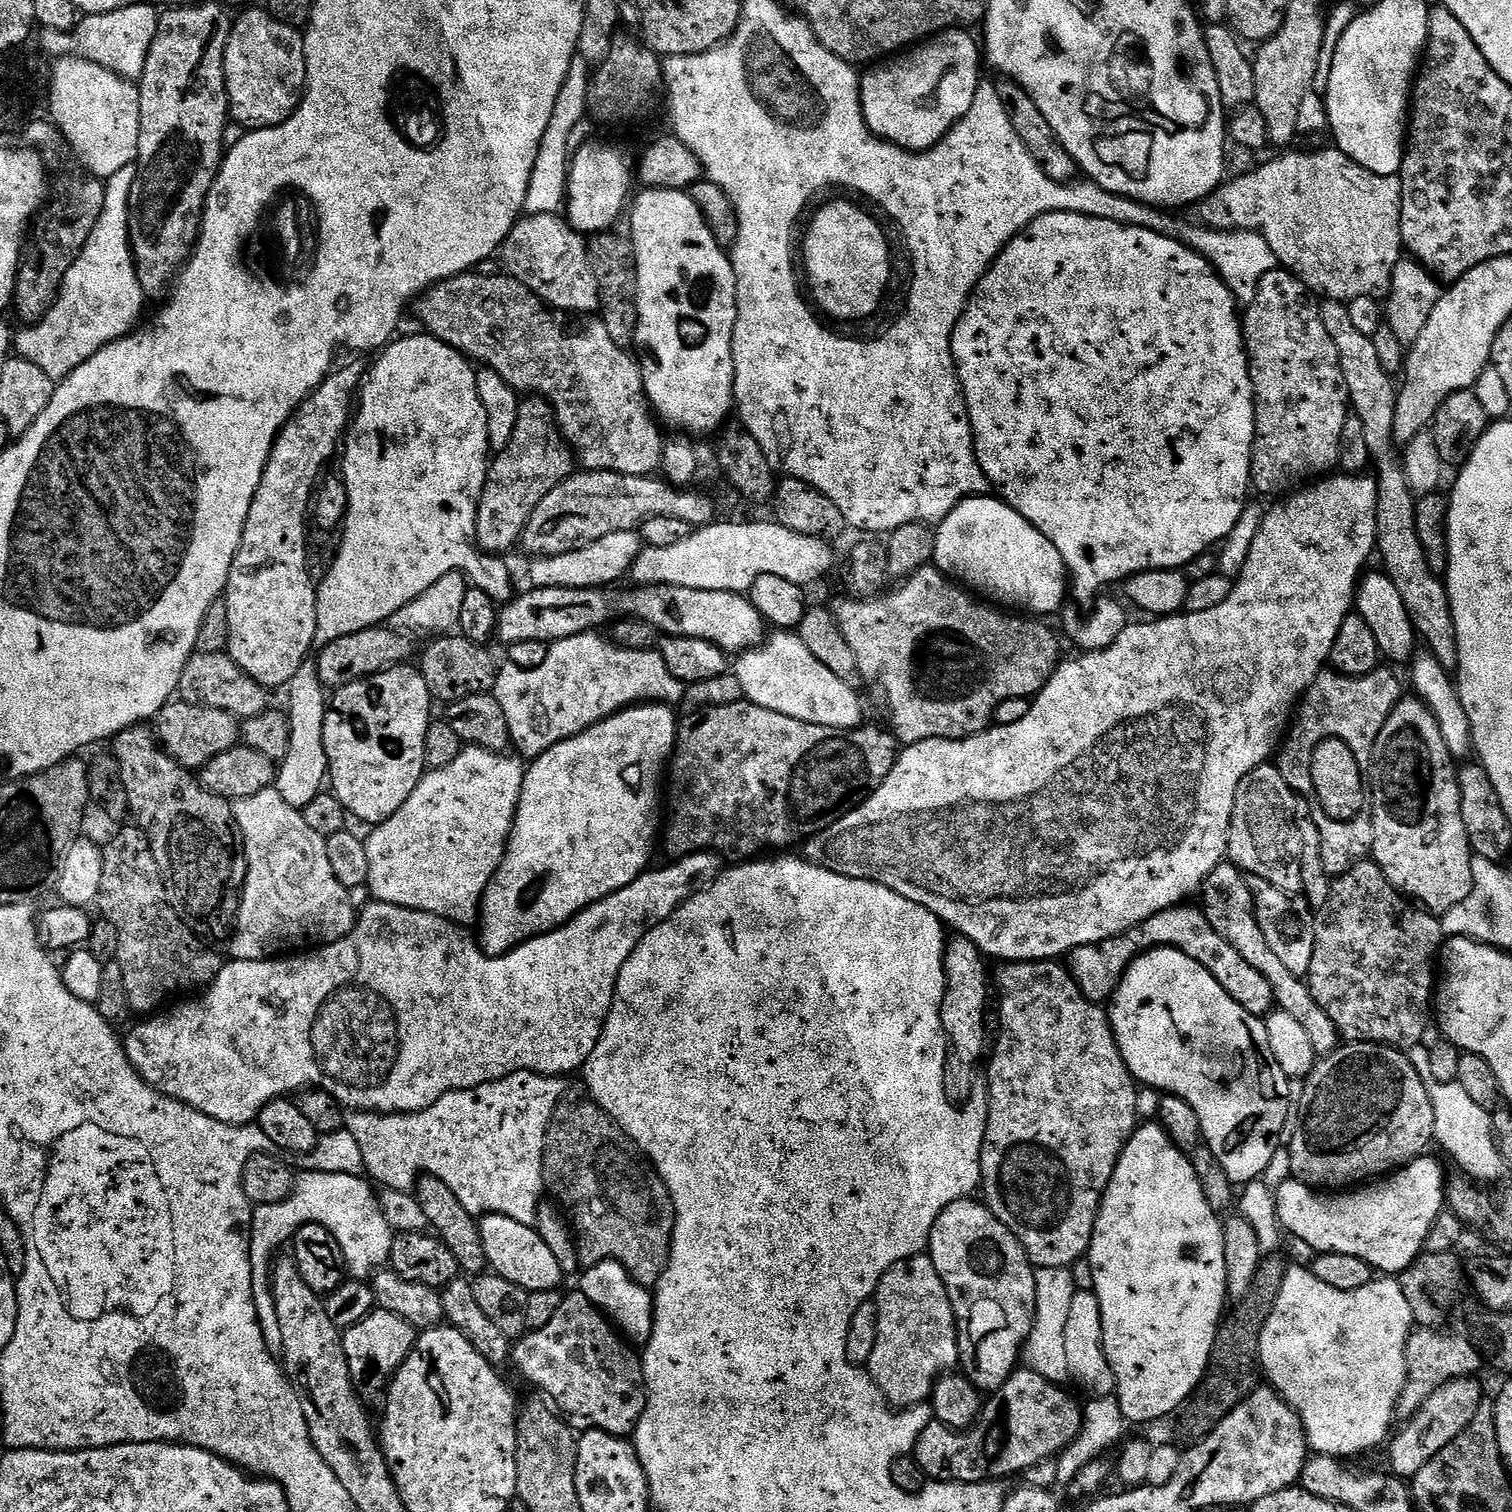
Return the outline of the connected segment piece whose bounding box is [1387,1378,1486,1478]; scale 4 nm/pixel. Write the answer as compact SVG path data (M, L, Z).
M1476 1378L1451 1380L1434 1390L1434 1394L1426 1398L1426 1402L1422 1402L1412 1419L1403 1425L1404 1429L1400 1433L1397 1431L1387 1445L1387 1467L1391 1475L1401 1478L1416 1476L1418 1470L1422 1470L1422 1466L1426 1466L1426 1462L1430 1462L1434 1454L1438 1454L1438 1450L1446 1450L1446 1446L1450 1446L1450 1442L1454 1442L1454 1438L1458 1438L1458 1434L1462 1434L1462 1430L1466 1430L1470 1422L1474 1422L1474 1414L1478 1414L1480 1404L1486 1398L1486 1392L1480 1389L1478 1381Z

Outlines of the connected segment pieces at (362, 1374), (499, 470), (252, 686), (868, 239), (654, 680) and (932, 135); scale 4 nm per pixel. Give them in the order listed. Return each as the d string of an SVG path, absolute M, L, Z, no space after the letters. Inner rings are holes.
M379 1310L362 1318L362 1322L343 1333L350 1374L361 1397L369 1398L379 1392L381 1395L387 1389L392 1377L404 1365L404 1359L412 1352L417 1335L418 1329L410 1322L398 1318L398 1314Z
M543 398L521 399L513 437L503 452L488 465L488 477L474 519L474 540L480 551L485 554L508 554L512 547L517 547L526 522L530 522L530 514L534 514L538 502L542 502L542 498L546 498L550 490L573 475L572 464L574 465L574 453L560 435L560 428L556 425L556 417L552 415L548 401Z
M227 651L218 654L202 654L196 652L186 662L186 670L182 670L178 696L185 704L193 704L199 708L213 708L228 712L241 721L254 718L258 714L269 711L269 689L256 684L254 678L246 675L240 667L232 661Z
M836 204L836 208L820 212L820 220L809 219L806 226L808 233L802 247L808 251L808 272L812 272L812 288L816 288L820 304L824 304L828 312L836 312L836 316L864 316L864 312L872 312L872 308L876 308L876 296L880 296L880 288L884 288L884 276L888 276L888 256L884 256L884 240L880 240L876 224L872 224L868 216L860 216L856 208Z
M591 631L555 641L548 649L546 662L542 662L538 670L522 670L507 662L499 665L491 695L495 696L498 706L502 706L502 714L506 714L506 726L510 726L512 744L525 756L525 761L535 760L546 750L582 734L593 724L602 722L615 712L621 712L623 708L645 702L663 702L672 706L675 700L676 703L683 701L685 685L670 674L659 651L635 652L617 648L605 637L604 640L600 634Z
M949 28L883 62L873 63L860 78L860 105L870 131L908 152L924 152L935 146L970 110L982 79L982 48L972 34L962 28Z

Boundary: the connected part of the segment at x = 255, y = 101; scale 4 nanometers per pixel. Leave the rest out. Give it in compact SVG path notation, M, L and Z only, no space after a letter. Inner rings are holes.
M263 7L252 8L249 12L242 13L240 17L237 15L224 51L224 73L228 91L228 110L233 121L240 123L247 130L273 128L286 122L296 113L296 108L304 97L308 77L301 29L282 23Z

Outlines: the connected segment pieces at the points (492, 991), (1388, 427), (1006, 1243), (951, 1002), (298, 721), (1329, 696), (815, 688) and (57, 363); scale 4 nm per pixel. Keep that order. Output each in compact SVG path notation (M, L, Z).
M715 851L694 852L690 856L673 859L672 864L657 872L645 870L634 882L591 904L589 908L573 916L567 924L553 928L551 932L534 936L525 944L517 944L505 956L489 956L480 947L477 937L461 925L453 924L429 912L410 910L393 904L371 902L358 912L356 924L338 942L313 947L299 954L288 954L283 958L271 960L234 960L229 959L221 967L218 978L209 988L203 989L189 1004L177 1003L173 1012L161 1011L149 1015L141 1024L133 1023L127 1029L128 1037L123 1037L124 1053L134 1070L154 1090L171 1100L180 1100L194 1110L206 1114L223 1124L250 1124L259 1117L260 1111L270 1102L291 1097L306 1088L321 1088L329 1092L337 1104L357 1112L379 1112L381 1114L403 1114L421 1112L430 1107L438 1098L448 1092L467 1088L477 1088L495 1080L506 1078L515 1072L537 1072L543 1076L560 1076L564 1072L579 1073L590 1058L594 1046L604 1029L604 1020L612 1008L616 993L616 983L622 966L634 954L634 950L644 939L650 925L655 926L668 920L677 908L693 895L694 887L707 886L716 881L722 871L721 857Z
M1325 299L1320 304L1320 317L1322 326L1326 326L1326 334L1330 334L1330 342L1338 346L1338 358L1344 384L1348 387L1350 408L1355 416L1362 418L1366 446L1370 446L1374 468L1376 464L1376 552L1378 560L1380 556L1384 563L1382 571L1394 582L1423 647L1434 658L1438 658L1442 667L1459 669L1458 634L1448 597L1448 585L1434 574L1434 570L1430 570L1430 564L1422 554L1422 542L1418 542L1418 530L1414 530L1417 497L1408 484L1401 457L1392 453L1397 385L1392 385L1393 377L1382 370L1382 362L1378 362L1378 350L1374 350L1372 337L1354 330L1347 303Z
M975 1198L954 1202L946 1206L942 1214L938 1214L938 1222L934 1222L934 1230L930 1230L926 1252L934 1262L934 1270L938 1270L938 1278L942 1278L946 1286L956 1315L959 1367L981 1393L994 1393L1017 1371L1024 1344L1031 1334L1035 1321L1036 1268L1028 1260L1026 1250L1018 1238L1014 1238L1011 1230L989 1210L987 1204Z
M959 934L953 935L944 945L944 1001L940 1003L940 1017L942 1018L942 1026L944 1033L948 1035L948 1040L952 1043L957 1054L968 1055L967 1063L972 1066L979 1065L985 1059L986 1048L984 1052L984 1007L988 1004L988 984L990 988L990 976L988 980L988 972L984 969L986 957L981 952L979 946L970 938Z
M315 659L304 660L302 666L298 666L298 674L294 674L294 678L290 678L290 682L286 685L287 692L286 715L292 737L290 750L286 750L286 758L279 761L274 787L289 806L303 810L306 806L310 806L310 802L314 802L314 798L318 798L320 792L325 791L326 781L330 776L324 745L324 723L329 710L330 696L324 683L318 678Z
M1388 666L1375 668L1365 676L1343 676L1331 670L1319 672L1304 693L1286 733L1286 739L1278 749L1274 763L1286 778L1286 786L1309 802L1315 801L1314 782L1311 781L1311 755L1323 740L1341 739L1357 756L1356 766L1367 769L1372 763L1374 742L1394 706L1402 699L1400 680Z
M773 631L758 647L739 653L737 660L740 661L737 664L735 661L734 674L738 682L742 682L742 690L751 703L818 726L861 727L864 708L857 689L826 670L826 666L806 650L806 642L802 642L795 631Z
M131 166L106 180L108 193L102 214L78 262L70 266L58 298L39 323L21 327L21 332L15 333L15 355L34 362L34 366L46 370L57 382L65 380L78 366L98 354L98 350L121 340L141 323L146 297L138 282L128 233L128 203L135 177L136 169Z

